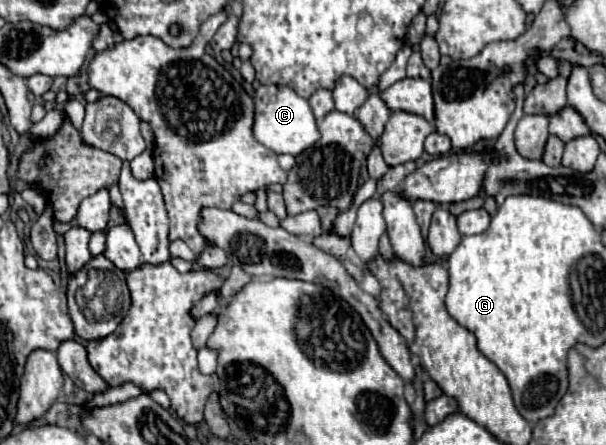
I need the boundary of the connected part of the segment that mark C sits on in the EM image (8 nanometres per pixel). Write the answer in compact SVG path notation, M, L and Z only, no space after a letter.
M260 85L254 95L254 137L276 153L298 155L320 139L312 109L306 99L302 99L294 89L284 85Z

